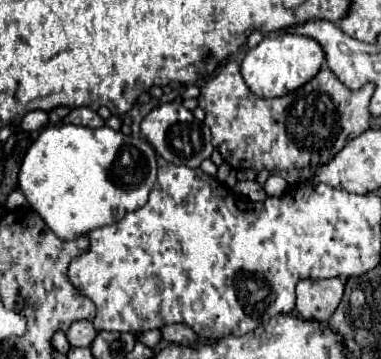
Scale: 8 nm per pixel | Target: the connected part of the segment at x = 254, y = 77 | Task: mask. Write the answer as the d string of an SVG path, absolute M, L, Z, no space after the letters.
M285 33L285 35L275 35L275 37L265 37L257 47L249 49L241 63L241 75L249 89L263 99L273 99L273 97L283 97L307 81L311 81L317 71L323 65L325 55L321 53L321 47L317 41L305 35L297 33Z

